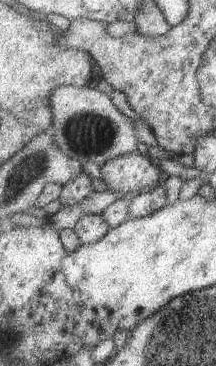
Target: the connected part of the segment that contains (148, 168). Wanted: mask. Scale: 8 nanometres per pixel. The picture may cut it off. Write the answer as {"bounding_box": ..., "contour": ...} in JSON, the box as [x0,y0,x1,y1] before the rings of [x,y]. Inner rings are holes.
{"bounding_box":[100,152,165,197],"contour":[[[139,152],[112,159],[100,168],[101,179],[109,190],[122,195],[135,197],[142,189],[154,189],[165,183],[157,161]]]}

